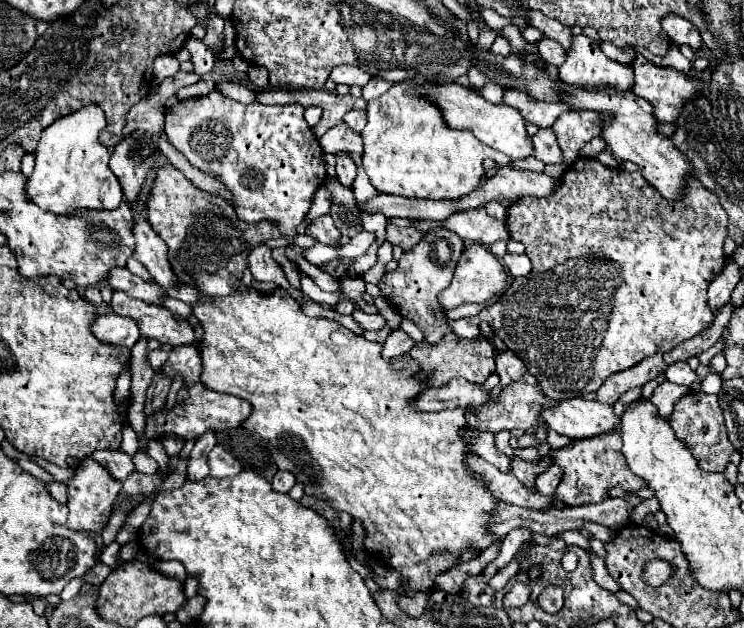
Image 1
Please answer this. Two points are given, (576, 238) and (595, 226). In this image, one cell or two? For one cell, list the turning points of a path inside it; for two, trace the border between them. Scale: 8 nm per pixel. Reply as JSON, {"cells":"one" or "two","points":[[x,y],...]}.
{"cells":"one","points":[[580,238]]}

